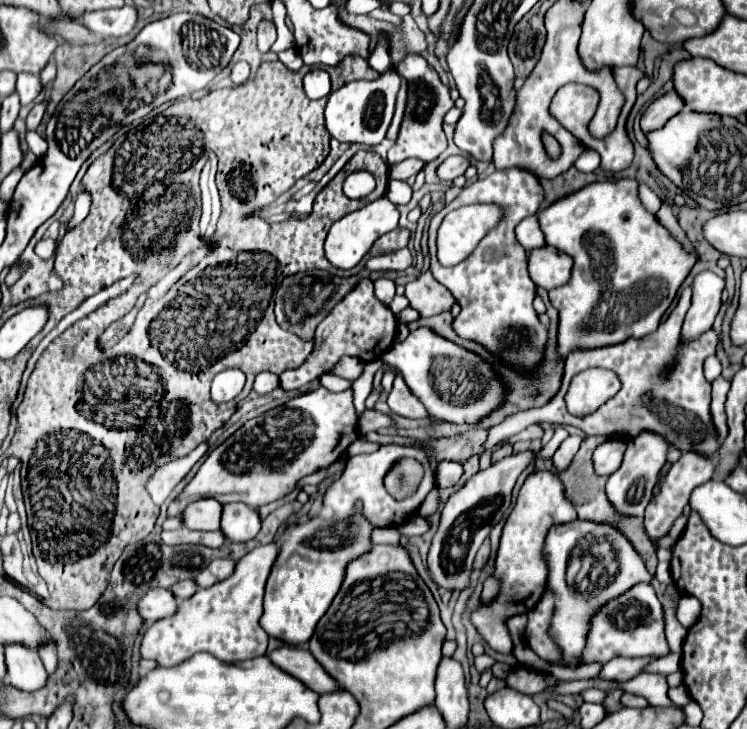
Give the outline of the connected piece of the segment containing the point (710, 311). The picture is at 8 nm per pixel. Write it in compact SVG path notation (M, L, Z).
M702 270L696 274L692 284L692 306L686 314L684 326L682 326L682 338L684 344L696 340L704 332L712 328L712 322L720 308L720 296L724 290L724 278L716 276L710 270Z

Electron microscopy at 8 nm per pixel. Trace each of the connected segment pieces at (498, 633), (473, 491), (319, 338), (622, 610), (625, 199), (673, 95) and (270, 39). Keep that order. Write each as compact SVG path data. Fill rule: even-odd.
M548 470L530 474L518 492L516 506L506 518L504 532L500 538L494 574L502 578L502 590L492 604L480 604L478 610L472 614L474 626L496 652L510 654L514 646L512 636L506 628L506 620L514 614L530 612L546 592L548 564L544 558L544 544L546 544L548 530L556 524L566 524L572 520L576 520L576 510L566 500L558 476Z
M556 428L556 434L552 436L552 440L542 450L538 450L538 452L524 450L524 452L502 458L500 462L492 464L488 470L480 470L476 476L472 476L446 502L446 506L442 510L438 534L434 536L430 552L428 552L428 570L430 570L432 580L440 588L446 588L450 592L462 592L462 590L466 590L470 586L474 554L482 546L484 538L490 534L492 526L496 522L500 522L502 516L506 514L506 510L510 506L510 496L512 496L508 492L512 492L512 488L516 484L516 478L520 476L520 472L528 464L534 464L536 458L544 458L544 460L552 458L554 452L558 450L558 446L564 442L564 438L568 438L568 432L562 430L562 428Z
M362 278L342 298L342 302L338 302L332 308L332 312L318 324L318 328L314 332L314 350L308 356L308 360L304 362L304 366L296 368L296 370L286 370L280 374L280 386L284 390L298 390L298 388L310 384L312 380L320 378L328 370L332 370L332 366L336 366L336 362L342 356L356 356L364 362L378 360L392 344L396 326L398 326L398 322L396 322L394 312L374 296L372 280Z
M640 582L620 594L618 598L606 602L590 618L590 628L586 634L586 644L580 656L580 664L600 662L606 664L614 656L664 656L668 654L668 644L664 638L664 610L648 582Z
M636 180L590 184L588 188L576 192L576 196L568 196L568 200L560 200L560 204L552 204L552 208L538 214L546 244L566 252L574 260L570 282L550 290L550 304L558 310L556 350L560 360L568 358L574 350L612 346L628 338L644 338L646 334L652 334L658 328L662 314L674 300L680 284L698 260L694 254L686 254L656 220L656 216L642 208L636 188Z
M670 90L666 94L654 98L646 106L646 110L642 112L642 118L640 118L642 132L650 132L650 130L664 126L664 122L668 118L672 118L676 112L680 112L682 108L684 108L684 102L682 102L682 98L678 96L676 90Z
M262 20L258 24L258 48L260 48L260 52L268 52L274 42L276 42L276 26L274 26L274 22Z

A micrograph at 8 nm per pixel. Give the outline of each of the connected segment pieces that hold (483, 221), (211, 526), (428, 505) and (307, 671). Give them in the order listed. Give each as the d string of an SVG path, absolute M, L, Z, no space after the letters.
M474 204L452 210L438 230L438 260L442 266L454 266L464 260L478 240L498 226L504 212L496 204Z
M210 498L190 504L182 514L184 526L190 530L220 530L220 518L222 518L222 504Z
M434 487L426 496L419 513L414 516L424 516L427 520L427 516L430 516L436 512L439 507L440 496L438 487Z
M282 646L282 648L274 650L268 658L276 666L280 666L284 672L288 672L288 674L296 676L298 680L302 680L308 688L316 690L318 694L344 690L340 686L340 682L334 680L320 666L320 662L316 662L316 658L312 656L312 652L308 648L302 648L302 646Z

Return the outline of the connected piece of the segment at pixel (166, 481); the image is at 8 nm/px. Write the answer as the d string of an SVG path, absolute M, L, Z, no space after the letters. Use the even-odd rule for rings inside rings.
M204 442L204 444L200 444L200 446L196 446L188 456L184 456L184 458L180 458L180 460L174 460L174 462L170 462L170 464L166 464L166 466L160 466L156 472L154 472L154 476L152 476L152 480L148 482L148 492L150 492L150 496L152 496L152 500L158 504L158 506L162 506L162 502L170 496L170 492L178 486L178 482L180 480L184 480L184 476L192 470L192 466L204 456L208 452L208 444Z

